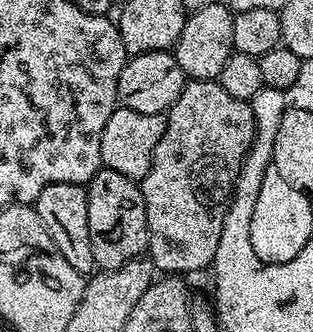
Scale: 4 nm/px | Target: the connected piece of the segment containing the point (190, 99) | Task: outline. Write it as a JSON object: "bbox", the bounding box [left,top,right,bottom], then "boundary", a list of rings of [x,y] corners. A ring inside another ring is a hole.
{"bbox":[140,79,256,274],"boundary":[[[219,79],[214,80],[188,80],[185,83],[182,94],[172,104],[166,113],[166,130],[154,146],[154,158],[150,162],[150,170],[146,178],[140,184],[140,189],[144,195],[144,205],[146,206],[146,218],[148,219],[148,251],[147,259],[152,261],[153,269],[159,270],[164,274],[185,274],[184,272],[200,272],[211,269],[214,258],[218,254],[218,238],[222,238],[222,222],[224,221],[224,209],[232,198],[232,189],[236,186],[236,179],[240,173],[241,166],[244,165],[246,154],[252,145],[252,139],[256,136],[254,126],[254,114],[252,105],[247,100],[233,98],[231,94],[226,94],[222,90]]]}

